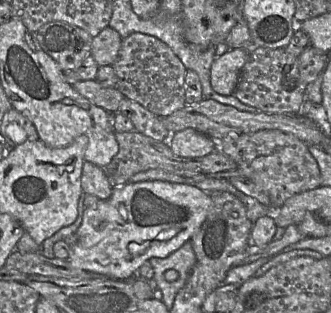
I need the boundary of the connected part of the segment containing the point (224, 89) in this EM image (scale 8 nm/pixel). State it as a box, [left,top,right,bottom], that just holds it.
[210,48,249,95]

